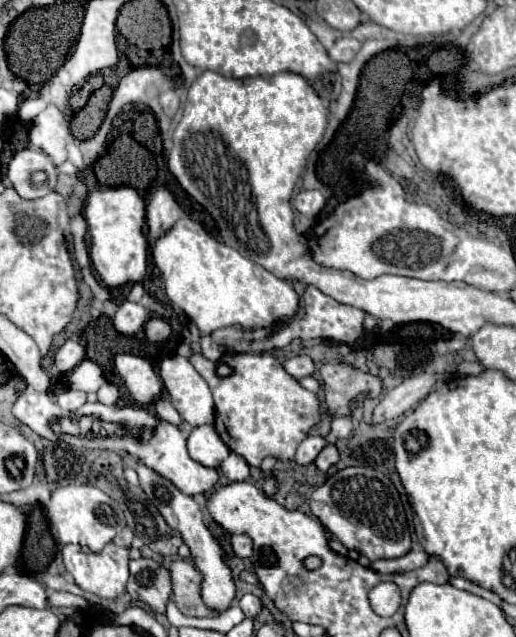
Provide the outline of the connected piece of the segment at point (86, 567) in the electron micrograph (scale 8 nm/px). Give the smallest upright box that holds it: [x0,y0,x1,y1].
[63,543,129,599]

